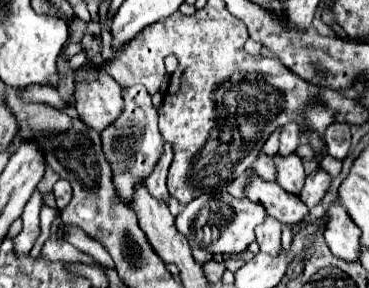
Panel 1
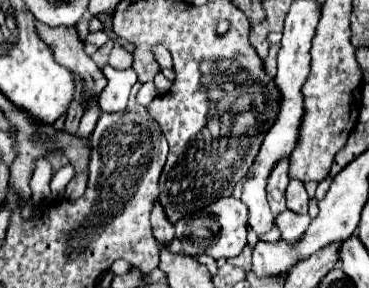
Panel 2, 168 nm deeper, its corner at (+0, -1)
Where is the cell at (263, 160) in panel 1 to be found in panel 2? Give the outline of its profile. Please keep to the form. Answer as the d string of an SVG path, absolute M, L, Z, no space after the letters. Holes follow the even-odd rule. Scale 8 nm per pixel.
M279 159L279 163L271 169L269 179L267 179L267 199L271 205L273 215L279 211L285 211L285 189L289 183L289 161Z

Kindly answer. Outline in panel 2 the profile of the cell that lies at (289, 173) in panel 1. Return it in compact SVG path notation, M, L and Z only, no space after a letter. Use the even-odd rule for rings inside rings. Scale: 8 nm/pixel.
M291 179L287 187L287 209L295 213L307 213L309 195L305 191L305 185L299 179Z

